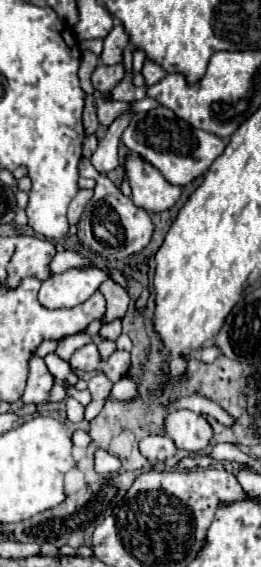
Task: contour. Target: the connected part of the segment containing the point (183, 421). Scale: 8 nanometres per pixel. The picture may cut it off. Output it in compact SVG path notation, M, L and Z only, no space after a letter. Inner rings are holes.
M189 409L171 411L167 415L165 429L175 445L185 451L203 451L213 439L213 427L207 419Z

